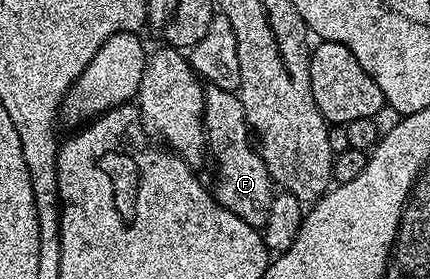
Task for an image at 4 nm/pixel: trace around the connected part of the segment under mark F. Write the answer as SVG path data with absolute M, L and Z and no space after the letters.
M207 86L205 92L202 124L206 127L209 158L210 155L214 158L214 200L224 205L228 213L236 213L240 221L248 221L248 225L259 229L265 228L276 194L276 184L268 173L268 165L262 160L261 154L252 142L252 132L246 124L244 105L238 100L235 92L212 86Z

